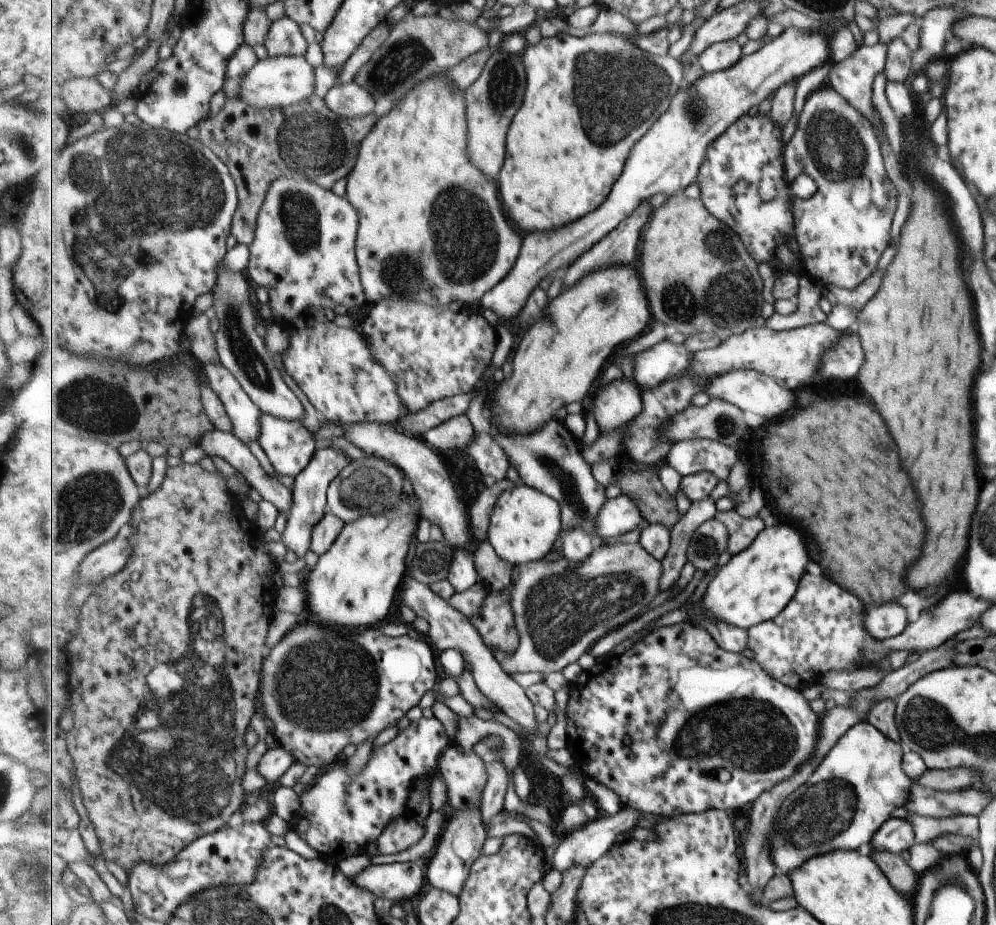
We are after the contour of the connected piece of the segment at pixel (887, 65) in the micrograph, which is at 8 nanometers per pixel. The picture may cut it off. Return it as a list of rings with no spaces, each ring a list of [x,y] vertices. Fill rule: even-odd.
[[[899,36],[893,37],[886,46],[883,76],[886,82],[908,83],[908,79],[912,76],[909,70],[911,70],[911,51]]]

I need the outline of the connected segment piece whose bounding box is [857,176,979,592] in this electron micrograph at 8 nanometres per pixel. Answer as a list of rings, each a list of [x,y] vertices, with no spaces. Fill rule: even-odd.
[[[911,176],[911,188],[915,202],[901,228],[901,244],[881,278],[877,296],[869,300],[857,316],[857,336],[863,348],[863,364],[857,372],[857,382],[883,418],[897,446],[901,470],[909,476],[919,500],[919,512],[925,522],[925,540],[919,558],[905,570],[905,586],[919,592],[941,584],[965,552],[969,518],[977,500],[977,480],[969,440],[969,386],[979,364],[979,340],[973,330],[969,294],[961,282],[957,266],[959,248],[949,230],[949,220],[943,216],[941,202],[917,176]]]

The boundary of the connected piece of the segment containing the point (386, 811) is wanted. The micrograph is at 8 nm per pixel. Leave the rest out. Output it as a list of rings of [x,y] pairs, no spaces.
[[[421,717],[411,722],[405,732],[400,732],[399,736],[391,740],[387,746],[379,746],[375,752],[372,752],[361,774],[351,776],[345,768],[344,761],[330,768],[324,768],[322,775],[317,775],[310,786],[302,789],[301,810],[297,818],[289,821],[290,827],[295,828],[302,839],[315,851],[324,854],[328,860],[336,861],[336,864],[344,858],[367,852],[367,846],[371,842],[377,842],[393,820],[413,814],[409,810],[409,798],[415,788],[415,782],[421,780],[423,776],[438,775],[441,754],[444,754],[445,749],[451,744],[450,741],[451,738],[441,720],[434,717]]]

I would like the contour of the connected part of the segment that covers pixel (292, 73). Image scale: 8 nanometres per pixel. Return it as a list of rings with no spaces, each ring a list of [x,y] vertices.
[[[276,56],[259,59],[259,62],[245,74],[241,82],[239,98],[255,108],[287,108],[315,94],[315,68],[305,56]]]

